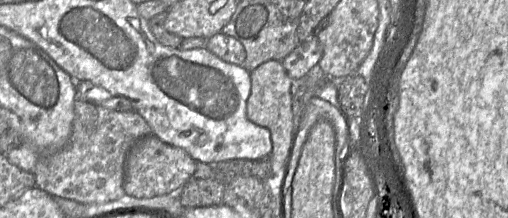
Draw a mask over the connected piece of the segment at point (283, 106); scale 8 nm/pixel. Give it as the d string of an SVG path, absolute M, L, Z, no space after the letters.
M269 60L251 72L251 93L247 100L246 114L253 123L266 127L271 133L272 151L269 155L272 173L286 169L295 135L292 111L292 82L282 61Z

